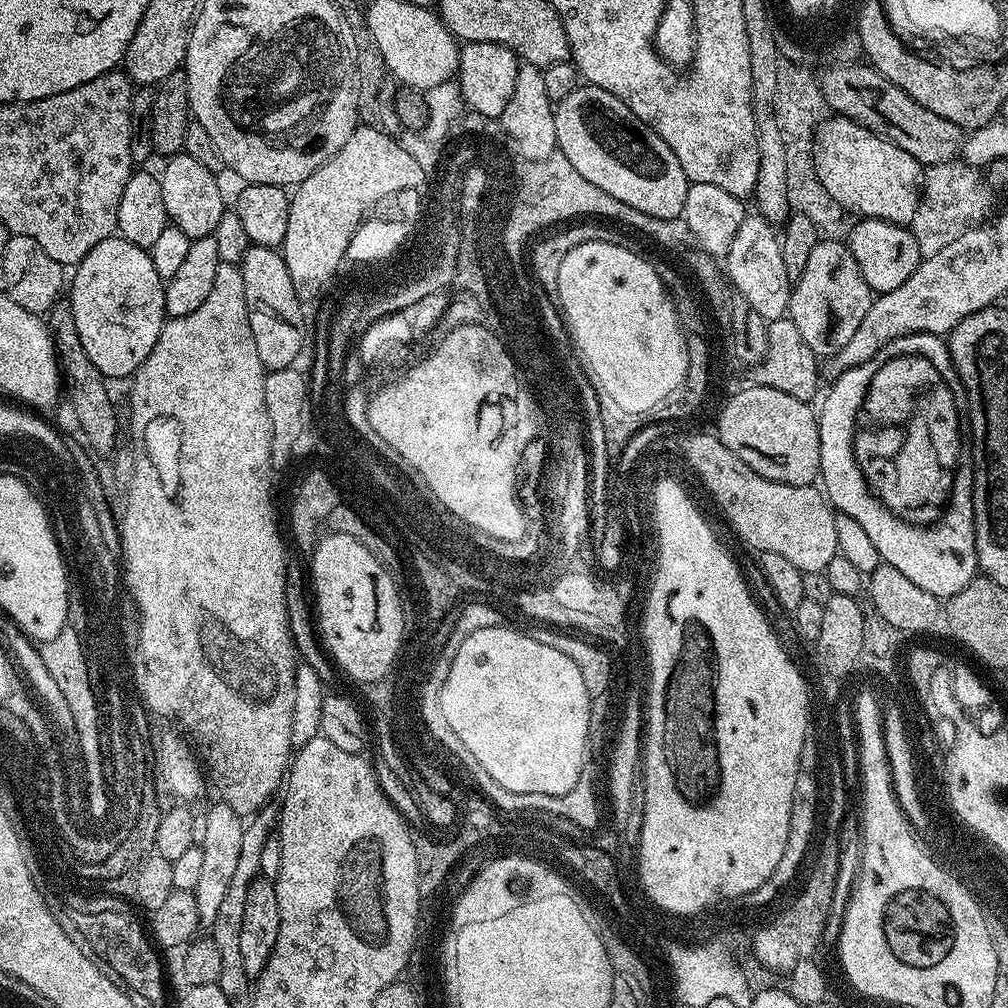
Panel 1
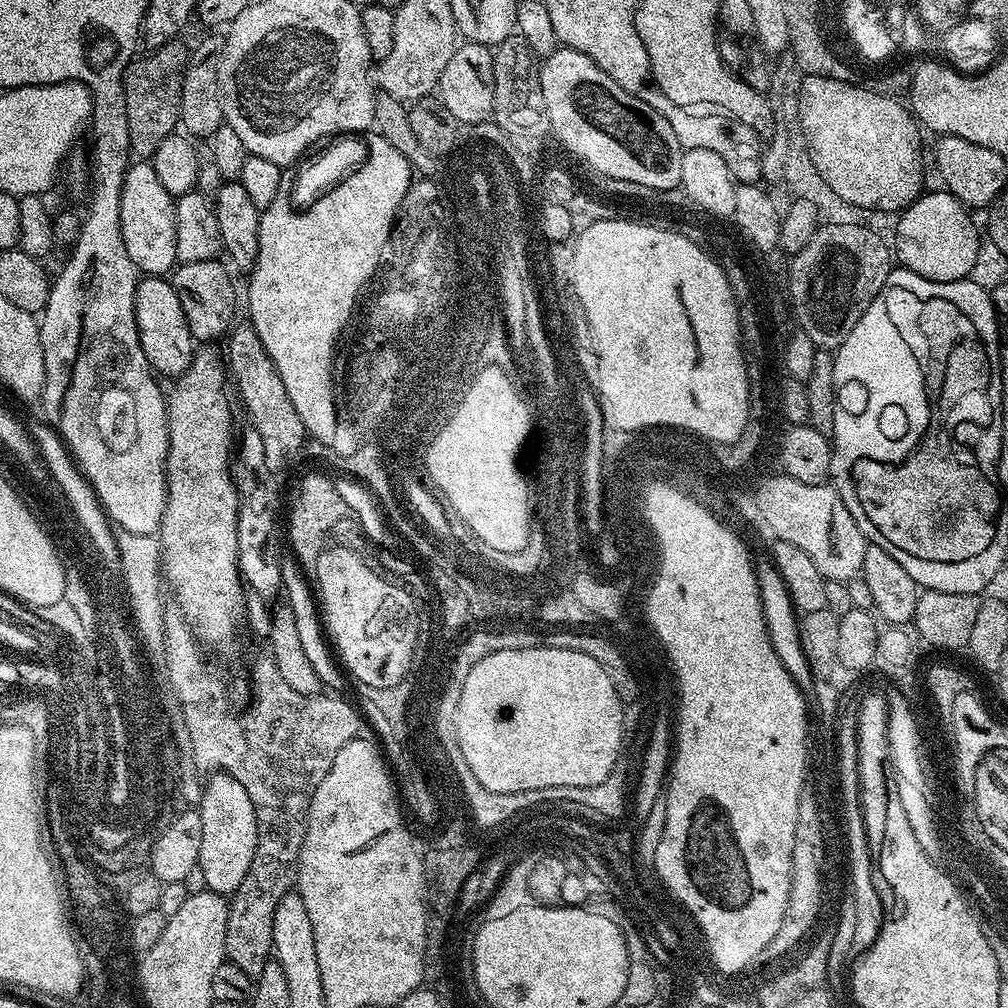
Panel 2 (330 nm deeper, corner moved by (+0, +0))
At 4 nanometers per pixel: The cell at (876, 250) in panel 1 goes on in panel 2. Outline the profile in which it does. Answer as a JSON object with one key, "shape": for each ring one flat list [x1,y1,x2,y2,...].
{"shape":[[925,191,909,208,899,213,894,256,899,267,909,268,922,278,930,278,934,282,954,282,970,276,982,243,982,232,968,217,971,216,969,209,955,200,951,192,939,191]]}

